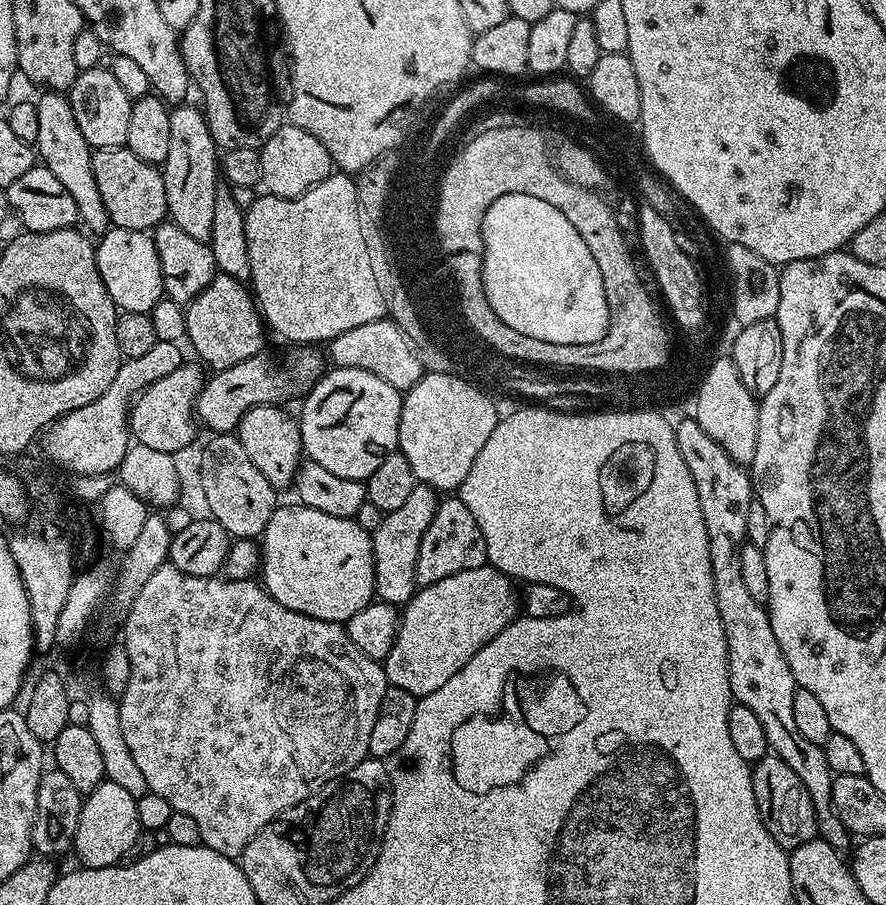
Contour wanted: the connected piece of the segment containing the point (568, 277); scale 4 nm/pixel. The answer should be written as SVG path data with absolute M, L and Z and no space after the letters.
M529 196L498 198L486 210L482 222L482 238L482 285L494 314L498 314L506 326L519 333L530 334L532 338L564 340L564 344L597 340L606 334L608 312L602 271L581 235L577 230L572 232L572 224L568 224L560 212L552 212L548 204L540 204L540 200L532 200Z

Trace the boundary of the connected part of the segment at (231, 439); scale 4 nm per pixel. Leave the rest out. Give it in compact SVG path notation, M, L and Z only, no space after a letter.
M216 434L211 437L212 441L204 448L204 457L200 460L200 484L204 487L204 500L208 503L211 519L217 520L227 531L229 537L241 540L250 538L251 540L263 537L266 526L278 507L277 489L266 482L266 478L250 462L250 457L246 454L242 442L235 434Z

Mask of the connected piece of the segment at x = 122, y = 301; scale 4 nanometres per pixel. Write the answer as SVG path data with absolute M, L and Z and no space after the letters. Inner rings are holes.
M109 227L108 231L99 237L96 244L96 261L98 262L98 274L102 274L102 282L106 282L106 290L120 312L151 313L152 307L159 300L165 299L162 262L158 262L156 241L148 232Z

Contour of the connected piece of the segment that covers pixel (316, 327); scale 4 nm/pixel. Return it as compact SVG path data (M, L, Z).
M339 170L333 171L318 186L306 190L298 198L282 198L281 196L257 195L255 202L245 211L246 222L246 250L250 250L250 281L251 291L259 307L262 319L269 329L272 328L284 340L292 340L296 346L316 346L321 342L333 340L338 334L346 334L346 330L354 330L354 326L366 326L366 322L385 319L386 309L382 293L378 290L378 283L374 278L372 262L374 261L373 249L365 236L366 224L362 219L359 194L356 192L356 180L349 173Z

